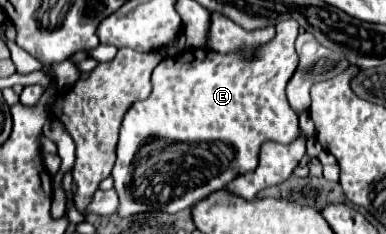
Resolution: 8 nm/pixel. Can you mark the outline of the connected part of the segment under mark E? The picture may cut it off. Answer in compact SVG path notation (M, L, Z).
M289 18L285 21L281 21L281 24L277 24L277 36L265 44L263 48L257 50L257 60L241 60L237 54L219 54L219 52L213 52L213 50L201 50L201 48L191 48L191 50L185 50L181 52L179 56L175 58L165 58L155 70L153 70L153 76L151 76L151 84L153 84L153 92L147 100L141 100L141 102L135 102L129 112L125 114L123 118L123 124L121 124L121 132L119 132L119 144L117 144L117 162L115 162L115 168L111 172L113 180L115 180L115 190L119 192L119 210L117 214L119 216L131 216L131 214L139 214L139 212L149 212L149 210L163 210L163 212L169 212L169 214L177 214L179 210L183 208L189 208L189 206L195 206L199 200L205 198L205 194L211 194L211 192L217 192L217 190L223 190L231 180L235 180L237 176L241 174L247 174L247 172L253 172L257 168L257 160L259 160L259 148L263 142L281 142L281 144L287 144L291 142L297 134L299 134L299 124L297 124L297 114L291 110L287 98L285 98L285 86L291 78L291 74L295 72L297 68L297 52L295 52L295 38L297 38L297 22L295 19Z

